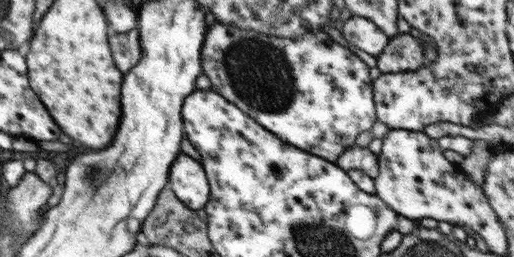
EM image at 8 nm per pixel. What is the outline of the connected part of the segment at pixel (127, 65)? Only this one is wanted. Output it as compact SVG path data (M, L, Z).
M136 27L130 31L110 37L110 47L114 53L114 63L120 67L120 71L130 71L141 58L139 28Z

